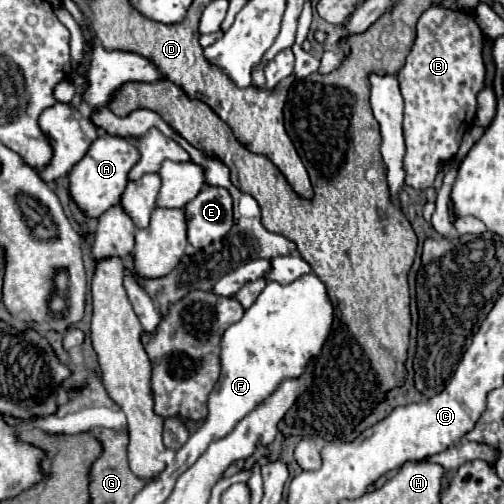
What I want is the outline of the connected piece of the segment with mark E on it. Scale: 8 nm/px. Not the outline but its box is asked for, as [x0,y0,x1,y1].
[184,186,232,248]

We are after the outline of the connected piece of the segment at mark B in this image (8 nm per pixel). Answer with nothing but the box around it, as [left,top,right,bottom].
[398,6,484,190]

